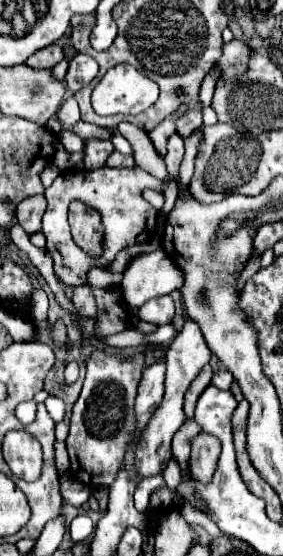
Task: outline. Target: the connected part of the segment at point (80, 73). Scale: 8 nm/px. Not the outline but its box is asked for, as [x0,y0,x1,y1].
[66,53,98,93]

